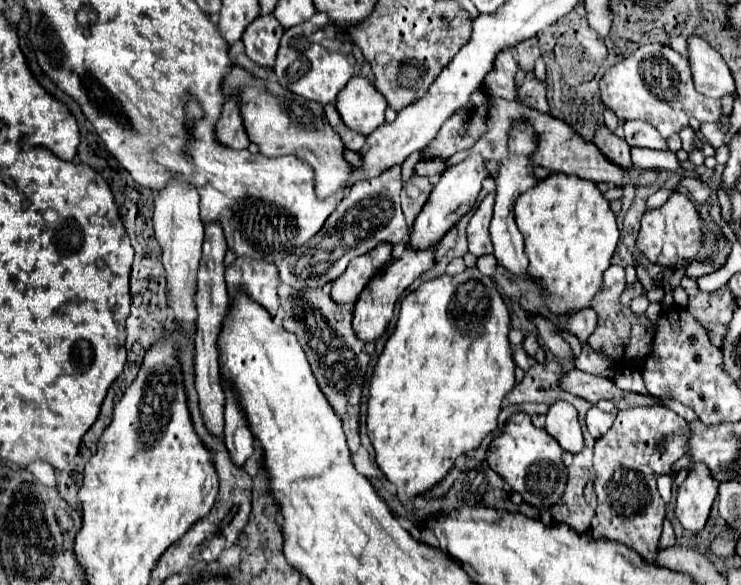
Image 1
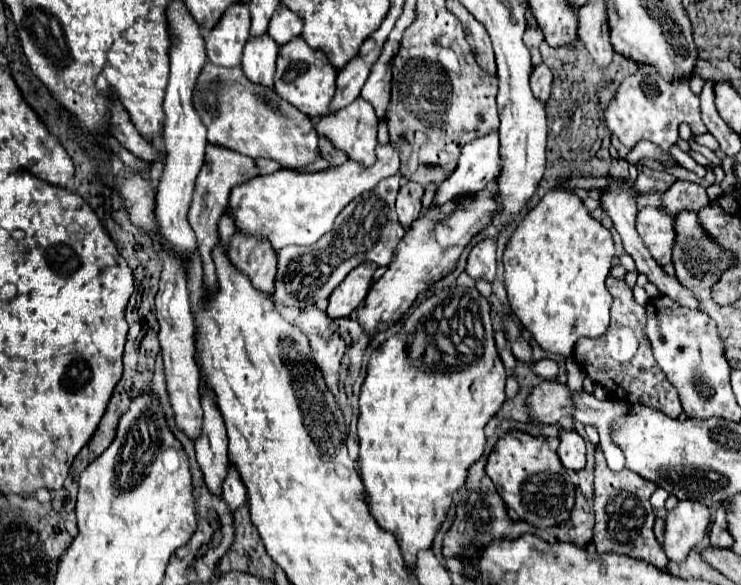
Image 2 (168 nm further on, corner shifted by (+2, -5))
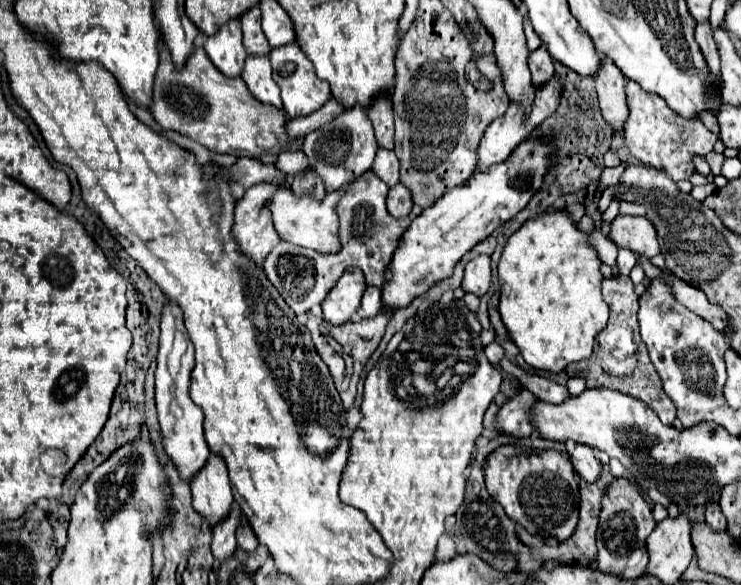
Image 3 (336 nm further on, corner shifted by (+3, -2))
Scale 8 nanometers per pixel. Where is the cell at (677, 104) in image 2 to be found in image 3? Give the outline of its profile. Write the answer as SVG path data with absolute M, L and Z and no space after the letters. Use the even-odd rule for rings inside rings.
M627 81L627 107L629 117L623 127L623 139L627 149L633 157L639 161L663 169L673 181L689 179L689 175L695 171L695 165L691 161L691 155L705 155L713 151L713 145L717 141L717 135L709 131L701 119L685 119L677 115L663 97L647 93L639 87L635 81Z

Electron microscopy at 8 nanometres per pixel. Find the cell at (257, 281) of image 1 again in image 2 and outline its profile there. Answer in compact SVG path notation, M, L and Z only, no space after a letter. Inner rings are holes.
M236 232L228 244L228 258L242 274L250 278L254 288L264 290L268 296L272 296L274 272L276 272L276 250L270 246L270 242L262 242L260 238L246 238L246 234Z

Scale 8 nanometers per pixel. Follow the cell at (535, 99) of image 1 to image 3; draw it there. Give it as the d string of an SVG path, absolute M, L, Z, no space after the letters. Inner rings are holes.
M539 47L537 51L533 51L529 55L529 69L533 75L533 85L537 85L537 87L541 87L549 79L553 79L553 75L555 75L553 59L551 59L549 51L545 51L545 47Z

